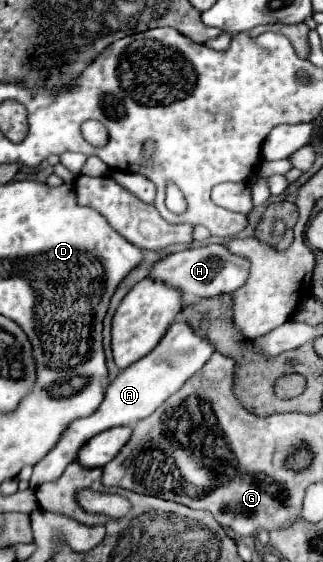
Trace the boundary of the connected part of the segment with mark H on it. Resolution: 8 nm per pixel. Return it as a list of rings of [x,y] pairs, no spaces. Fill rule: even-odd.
[[[209,244],[203,248],[191,248],[183,252],[175,252],[161,262],[157,262],[149,274],[149,278],[163,280],[183,294],[189,294],[189,304],[201,298],[213,298],[219,294],[233,294],[249,276],[249,260],[237,254],[231,254],[223,244]]]

